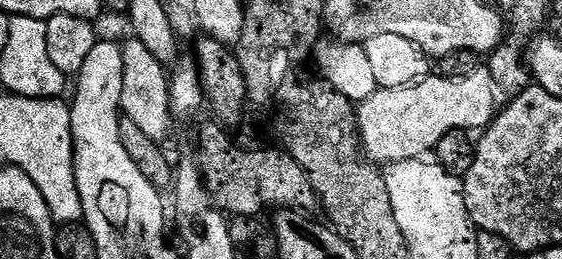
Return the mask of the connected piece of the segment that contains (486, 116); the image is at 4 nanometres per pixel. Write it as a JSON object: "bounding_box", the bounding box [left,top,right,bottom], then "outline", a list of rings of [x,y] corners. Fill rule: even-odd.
{"bounding_box":[355,70,499,166],"outline":[[[485,70],[450,80],[430,74],[408,88],[378,88],[374,96],[360,101],[355,108],[364,155],[378,166],[424,157],[436,149],[443,134],[481,130],[492,124],[499,108],[496,95],[494,82]]]}

